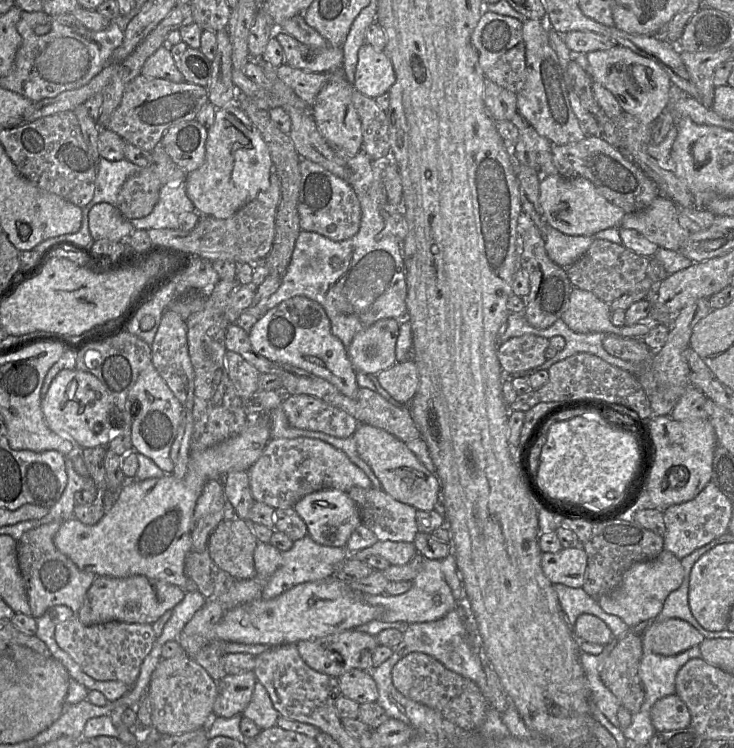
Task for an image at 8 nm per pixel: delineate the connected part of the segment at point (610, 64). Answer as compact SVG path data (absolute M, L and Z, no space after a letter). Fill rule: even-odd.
M617 44L608 50L589 52L586 57L592 79L611 92L625 112L651 124L666 110L672 83L667 72L654 60Z

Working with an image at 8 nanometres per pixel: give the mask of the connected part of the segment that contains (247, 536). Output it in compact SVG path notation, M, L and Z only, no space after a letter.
M240 519L223 520L213 530L208 539L207 551L213 562L218 568L236 579L251 579L256 573L253 555L258 539L250 527L251 523L253 522Z

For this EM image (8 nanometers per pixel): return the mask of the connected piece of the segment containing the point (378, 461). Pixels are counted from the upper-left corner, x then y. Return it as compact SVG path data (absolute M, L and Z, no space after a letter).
M359 424L353 438L358 455L371 468L386 493L416 510L434 510L439 497L440 485L405 442L381 428L368 424Z

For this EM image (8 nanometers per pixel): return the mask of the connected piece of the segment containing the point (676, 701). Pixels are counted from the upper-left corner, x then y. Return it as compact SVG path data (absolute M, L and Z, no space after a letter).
M675 693L660 698L651 709L656 731L664 732L690 727L691 715L684 701Z

